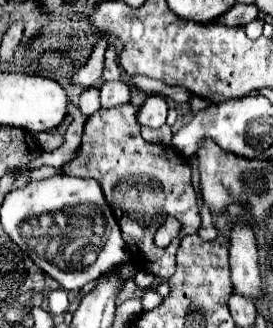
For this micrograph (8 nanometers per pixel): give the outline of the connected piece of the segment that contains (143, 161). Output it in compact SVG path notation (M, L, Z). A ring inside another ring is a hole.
M120 105L94 113L84 127L76 159L62 165L62 175L92 177L102 185L104 197L120 223L132 265L166 281L176 273L176 249L180 239L176 237L162 249L154 245L154 233L168 215L182 223L180 235L198 233L200 213L190 181L192 171L186 159L180 157L174 147L146 143L140 135L140 125L136 123L136 111L138 107L134 105Z

